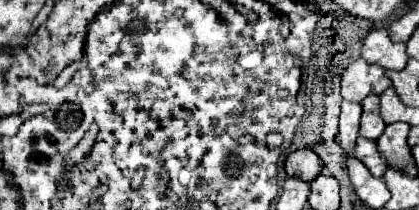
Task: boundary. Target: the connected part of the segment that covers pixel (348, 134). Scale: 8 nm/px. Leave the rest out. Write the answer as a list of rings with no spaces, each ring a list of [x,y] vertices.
[[[342,101],[342,113],[340,113],[340,145],[348,151],[354,147],[358,129],[360,129],[360,115],[362,107],[360,103]]]

